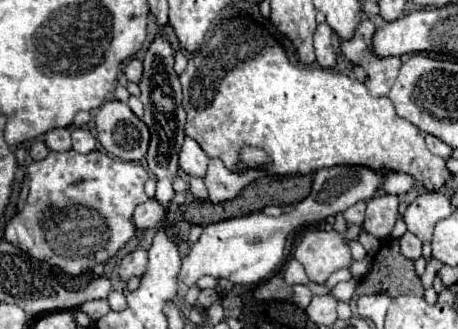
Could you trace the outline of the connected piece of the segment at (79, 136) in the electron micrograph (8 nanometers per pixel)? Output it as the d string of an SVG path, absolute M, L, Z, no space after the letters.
M73 128L71 138L73 138L73 150L81 152L81 154L87 154L87 152L95 150L95 146L97 146L95 136L87 128Z

